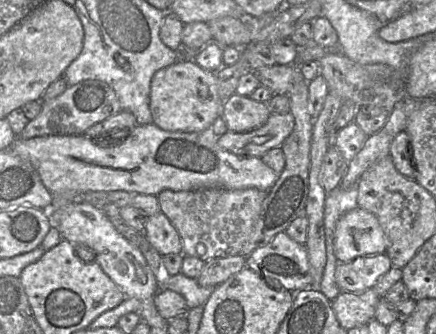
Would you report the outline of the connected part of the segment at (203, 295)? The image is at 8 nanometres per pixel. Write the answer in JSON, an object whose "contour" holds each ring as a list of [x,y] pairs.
{"contour":[[[179,272],[176,275],[162,275],[159,289],[170,289],[180,293],[186,300],[188,308],[203,306],[215,287],[205,287],[196,278],[190,278]]]}

